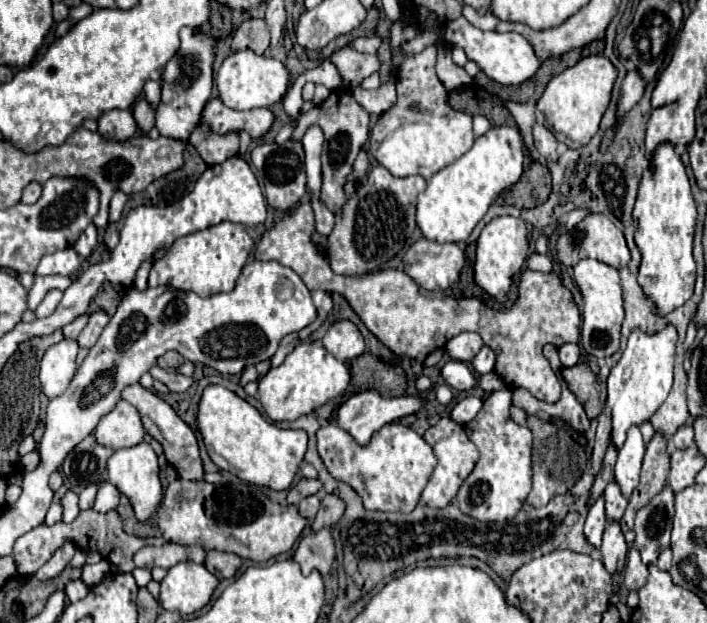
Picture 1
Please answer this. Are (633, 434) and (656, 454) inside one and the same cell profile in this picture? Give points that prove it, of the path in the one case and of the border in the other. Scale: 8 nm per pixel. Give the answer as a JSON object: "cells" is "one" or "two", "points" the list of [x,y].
{"cells":"two","points":[[628,498],[631,496],[631,493],[637,488],[640,479],[640,472],[642,469],[643,459],[646,455],[646,446]]}

